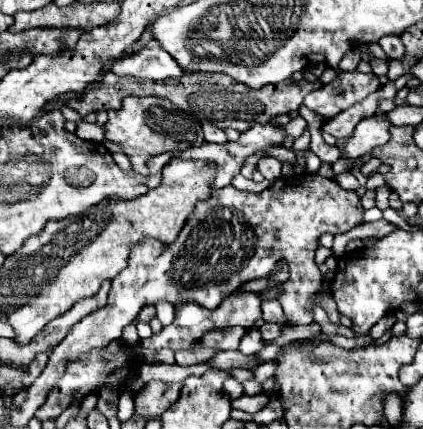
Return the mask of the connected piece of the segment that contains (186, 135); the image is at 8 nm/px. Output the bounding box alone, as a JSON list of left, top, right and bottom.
[105,97,203,175]

